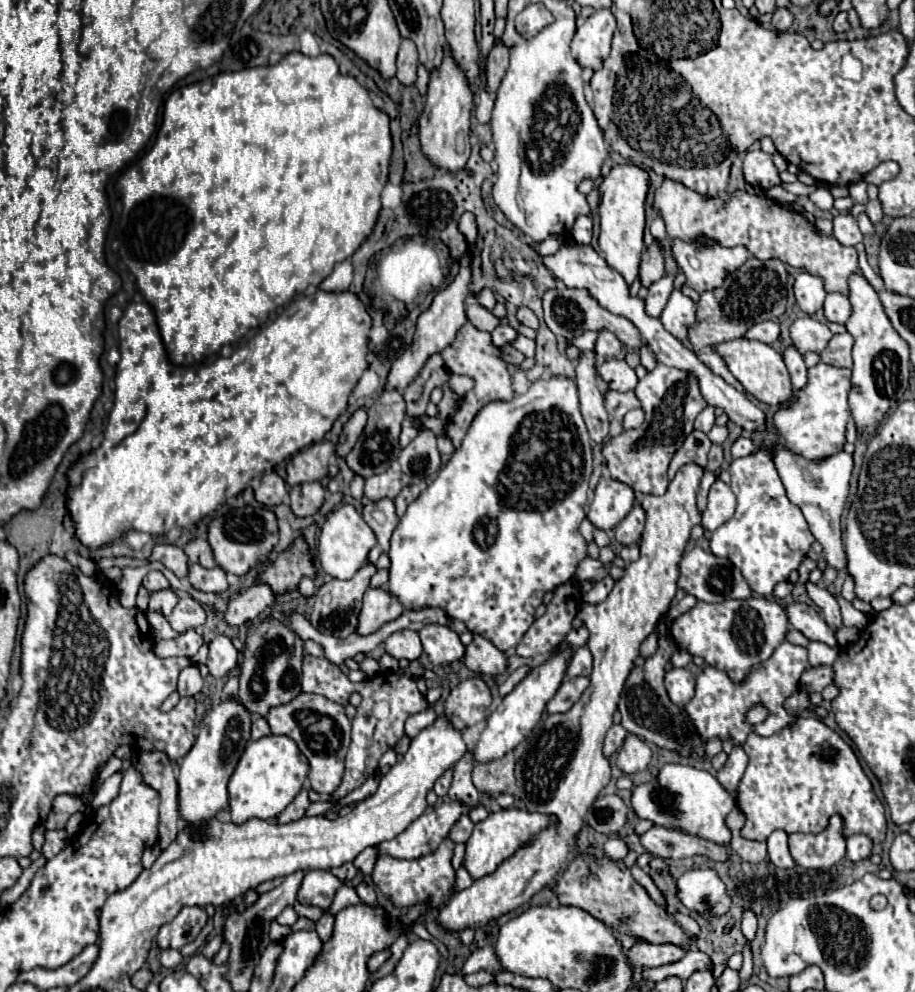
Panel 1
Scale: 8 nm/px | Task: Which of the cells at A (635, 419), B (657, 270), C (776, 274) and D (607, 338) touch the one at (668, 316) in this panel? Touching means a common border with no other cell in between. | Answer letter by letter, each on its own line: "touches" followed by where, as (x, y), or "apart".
A: apart
B: apart
C: touches (692, 324)
D: apart

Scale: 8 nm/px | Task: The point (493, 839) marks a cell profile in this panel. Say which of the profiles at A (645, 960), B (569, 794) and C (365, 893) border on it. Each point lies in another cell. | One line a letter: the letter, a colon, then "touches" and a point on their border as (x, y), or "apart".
A: apart
B: touches (528, 840)
C: apart

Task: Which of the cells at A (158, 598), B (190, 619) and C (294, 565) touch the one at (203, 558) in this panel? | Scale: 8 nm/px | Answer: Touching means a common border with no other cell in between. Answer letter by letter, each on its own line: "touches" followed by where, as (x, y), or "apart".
A: apart
B: apart
C: apart

